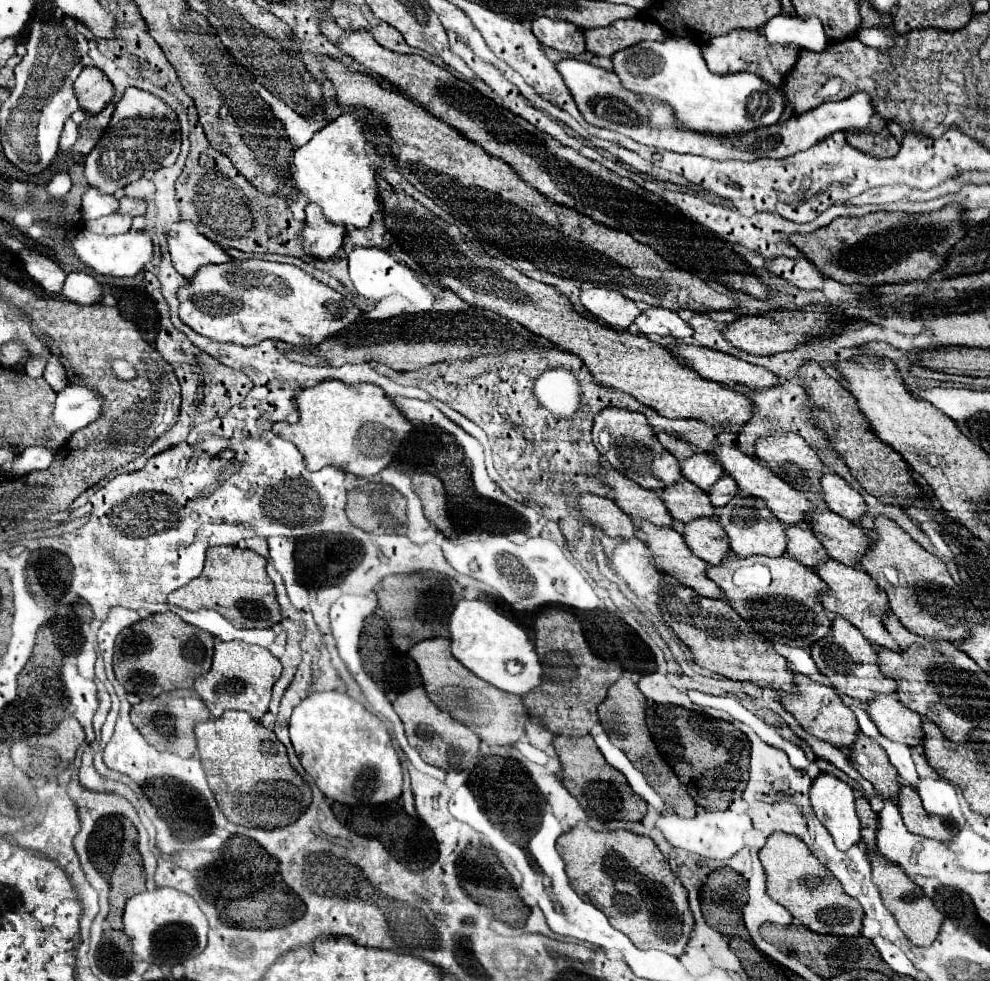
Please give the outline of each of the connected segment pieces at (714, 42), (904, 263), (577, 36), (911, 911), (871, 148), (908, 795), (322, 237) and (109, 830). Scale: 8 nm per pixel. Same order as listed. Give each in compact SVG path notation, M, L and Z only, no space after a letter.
M731 31L723 37L713 37L707 45L701 47L703 59L707 61L707 67L715 75L729 75L729 73L753 73L771 85L779 87L783 83L783 77L793 69L797 61L797 49L793 47L771 47L765 45L765 37L761 37L759 31Z
M945 207L935 213L869 213L865 217L837 217L827 227L807 235L791 235L789 241L821 271L839 283L877 287L885 283L927 281L945 261L949 249L965 235L961 211Z
M535 19L533 21L533 35L547 47L557 51L565 51L569 55L581 55L585 51L583 31L575 29L573 23L553 21L553 19Z
M859 797L855 801L855 807L857 807L857 815L861 819L861 837L867 845L867 851L869 851L869 857L871 857L871 867L873 867L873 883L877 885L879 893L881 893L881 899L883 899L883 905L893 913L897 925L901 927L901 931L909 937L909 941L917 947L929 947L937 935L939 935L939 929L941 929L941 923L943 923L943 915L935 909L933 901L929 897L923 895L923 891L919 891L919 887L905 875L901 873L901 869L887 861L879 851L877 851L877 845L875 845L875 833L877 833L877 813L873 813L873 809L869 807L869 801L865 797Z
M887 127L879 135L847 131L847 143L851 147L855 147L857 151L861 151L865 155L871 155L871 157L877 157L877 159L881 159L881 157L895 157L899 153L899 143L887 131Z
M901 785L901 789L899 789L897 807L901 811L905 827L917 835L943 841L943 839L951 839L955 833L955 829L949 823L945 825L939 817L927 815L917 791L907 787L907 785Z
M307 205L301 237L301 245L311 257L327 261L343 245L345 229L341 229L341 225L329 225L329 221L321 217L321 209L317 209L317 205Z
M109 815L109 817L99 819L95 823L93 833L89 835L91 863L111 885L111 895L109 895L111 911L107 915L107 921L113 929L123 929L121 917L123 917L123 907L127 899L139 891L145 891L145 869L143 869L143 861L135 845L137 845L137 831L125 815Z

